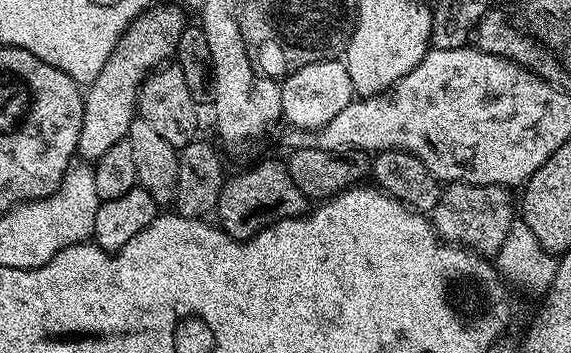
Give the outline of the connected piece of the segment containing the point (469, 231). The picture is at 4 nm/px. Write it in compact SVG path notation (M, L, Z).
M451 184L443 188L440 199L433 207L432 224L443 241L464 245L483 255L498 254L516 220L516 201L510 198L510 193L505 185Z

